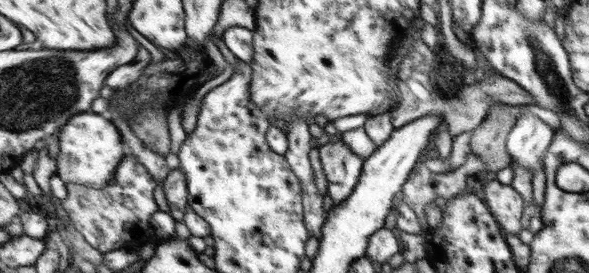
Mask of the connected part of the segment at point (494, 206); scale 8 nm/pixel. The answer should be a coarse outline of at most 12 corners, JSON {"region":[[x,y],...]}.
{"region":[[487,180],[484,201],[506,234],[517,235],[524,198]]}

